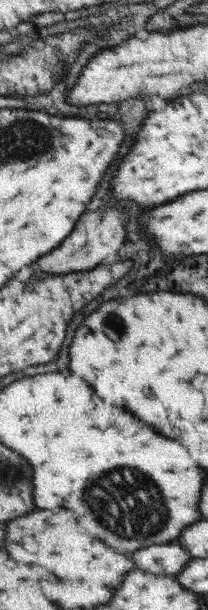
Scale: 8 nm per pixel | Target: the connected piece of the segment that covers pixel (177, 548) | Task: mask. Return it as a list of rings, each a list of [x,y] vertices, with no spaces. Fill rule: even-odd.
[[[177,542],[155,544],[139,548],[130,554],[135,568],[146,573],[175,575],[184,570],[191,553]]]

